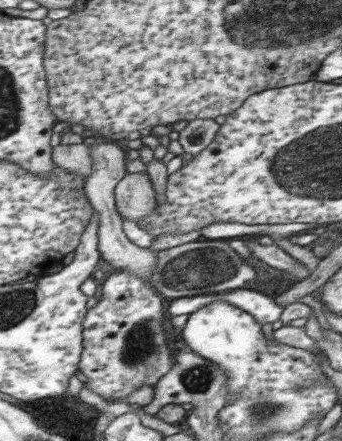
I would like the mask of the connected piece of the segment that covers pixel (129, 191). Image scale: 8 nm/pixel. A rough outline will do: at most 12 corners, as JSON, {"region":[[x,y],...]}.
{"region":[[127,172],[116,210],[138,223],[154,211],[150,174]]}

